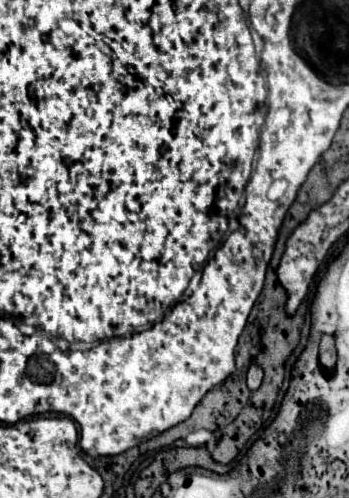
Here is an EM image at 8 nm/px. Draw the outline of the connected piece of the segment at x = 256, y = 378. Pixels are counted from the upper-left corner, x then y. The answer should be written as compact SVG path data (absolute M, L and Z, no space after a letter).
M252 364L250 370L248 370L248 376L246 376L246 380L248 380L248 388L250 388L250 390L260 388L260 384L262 384L262 376L264 376L262 368L256 366L256 364Z

